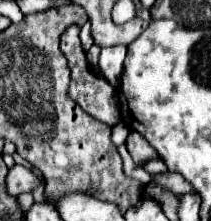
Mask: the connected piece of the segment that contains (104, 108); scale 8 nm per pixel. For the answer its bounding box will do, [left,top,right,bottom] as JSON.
[61,25,121,125]

